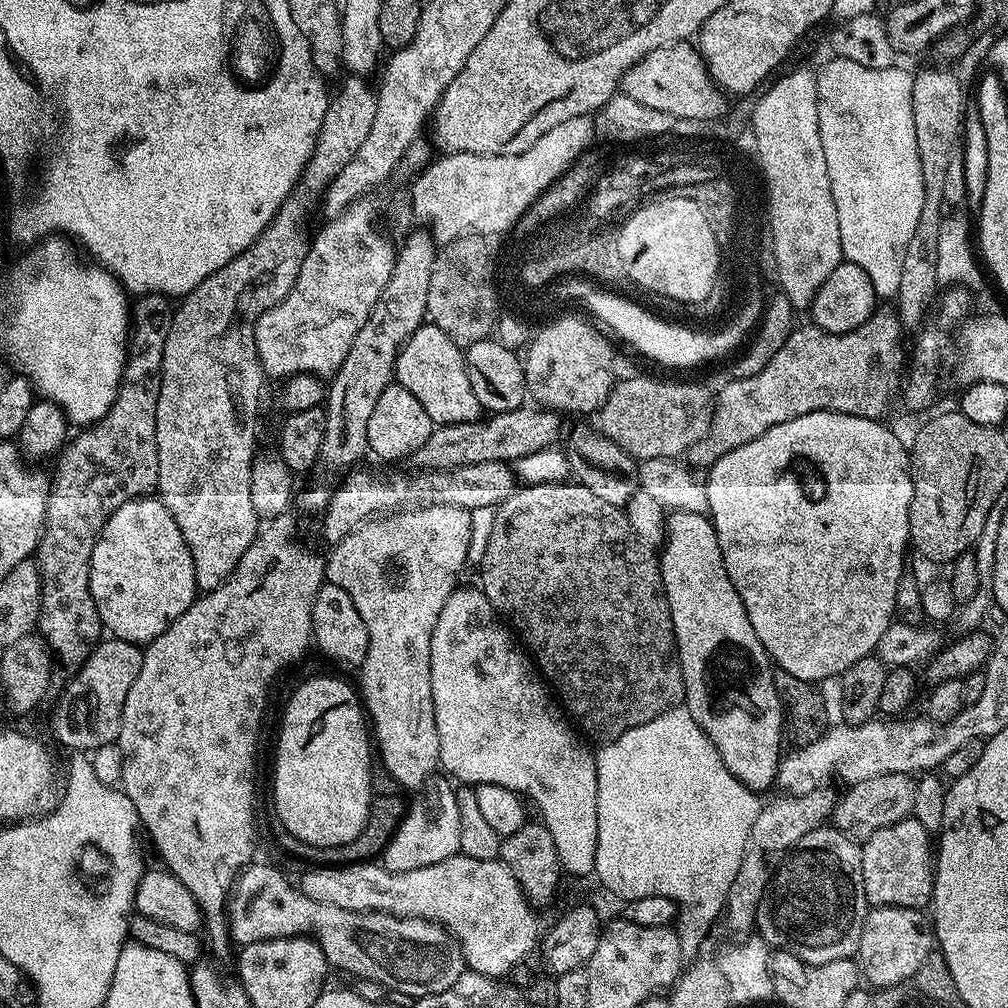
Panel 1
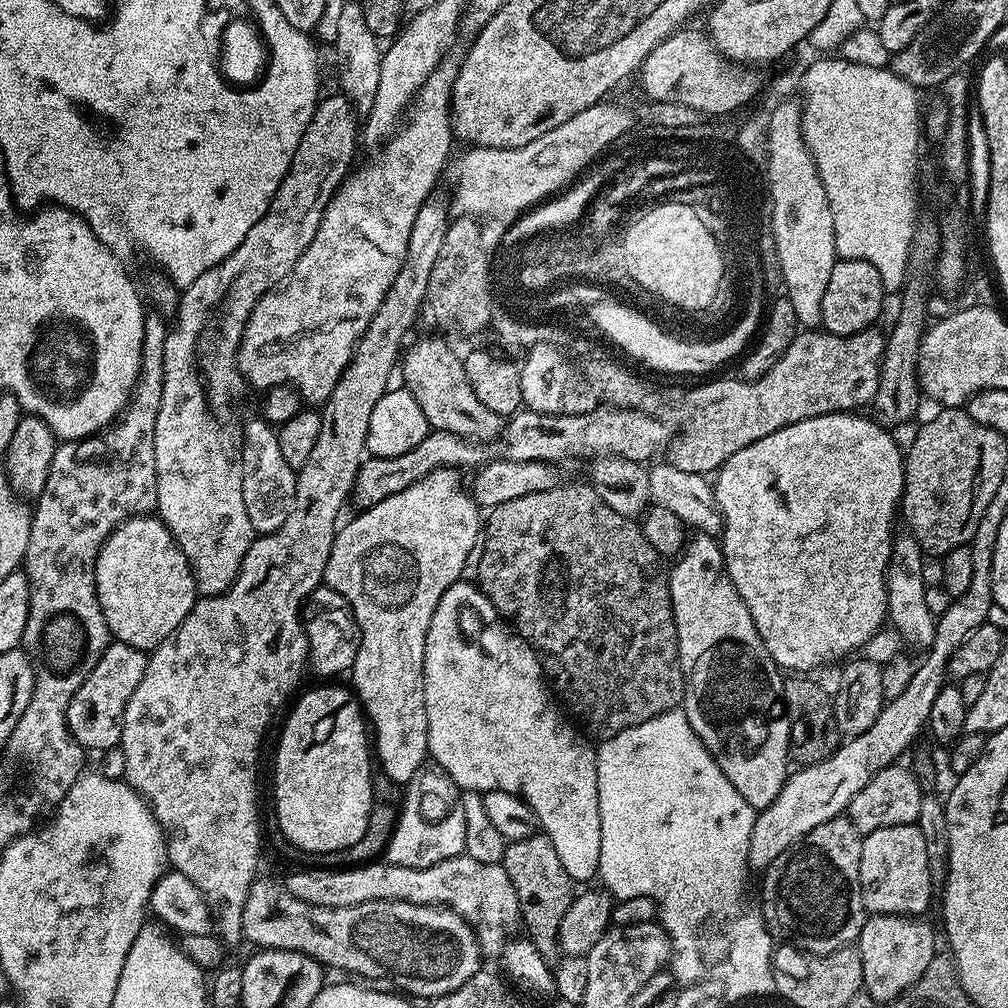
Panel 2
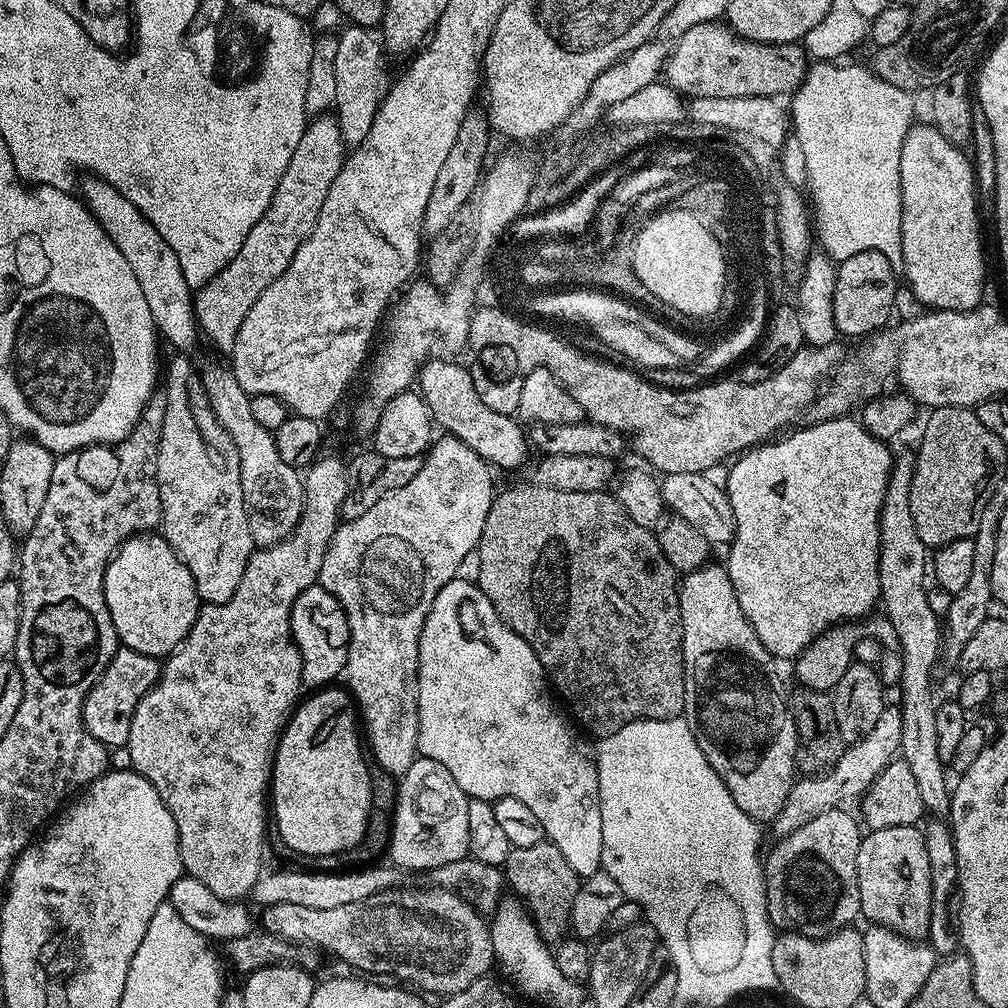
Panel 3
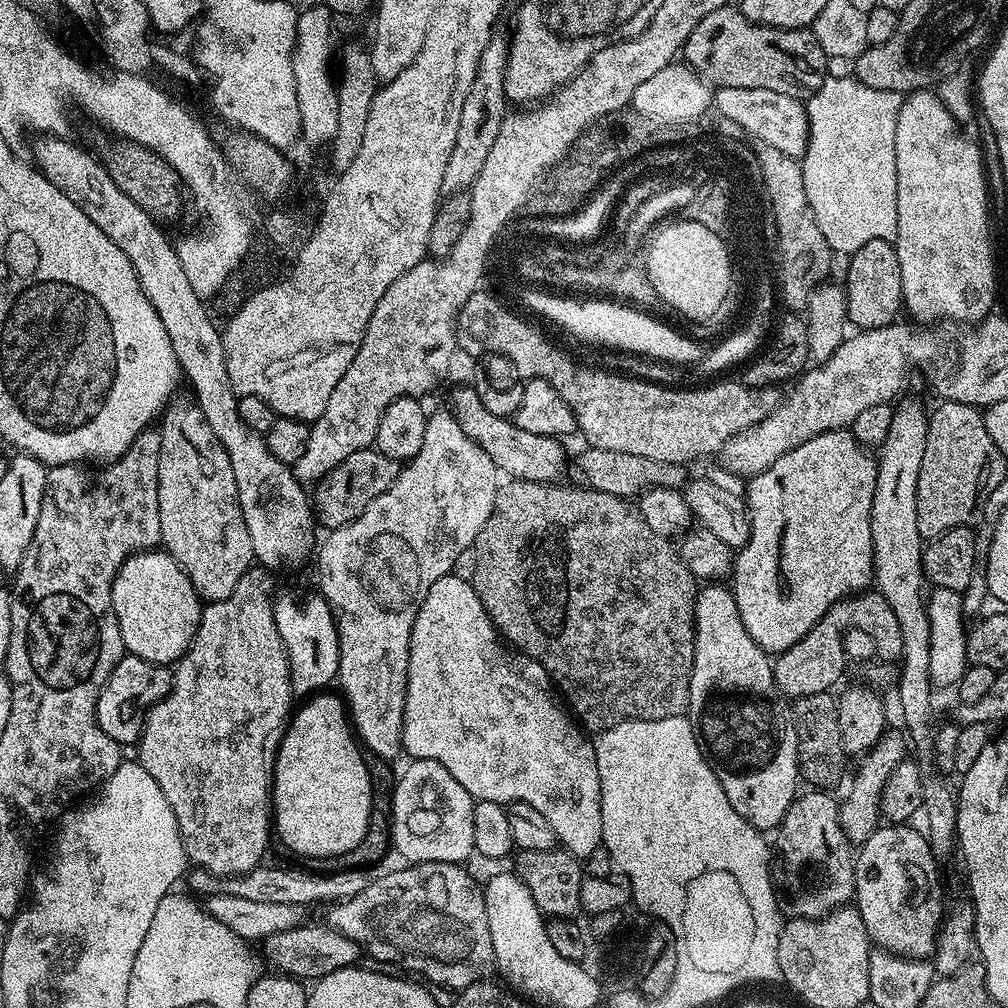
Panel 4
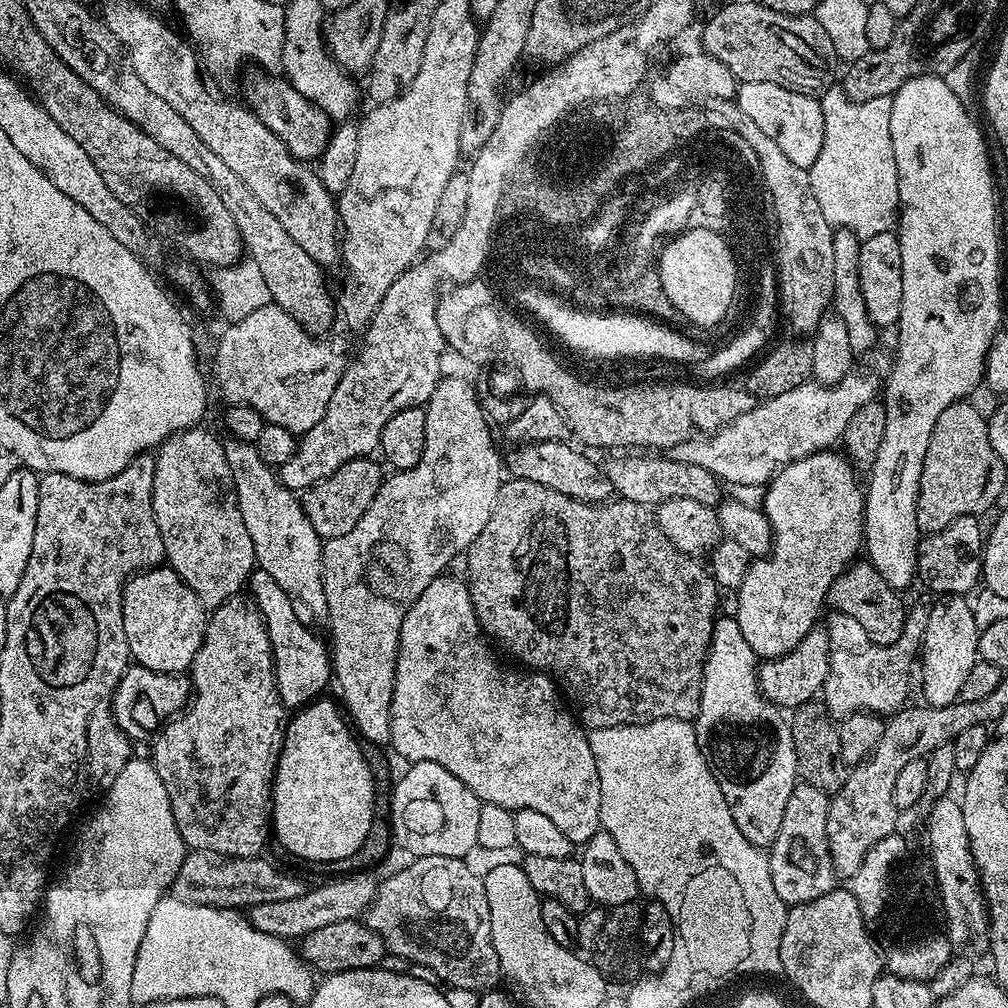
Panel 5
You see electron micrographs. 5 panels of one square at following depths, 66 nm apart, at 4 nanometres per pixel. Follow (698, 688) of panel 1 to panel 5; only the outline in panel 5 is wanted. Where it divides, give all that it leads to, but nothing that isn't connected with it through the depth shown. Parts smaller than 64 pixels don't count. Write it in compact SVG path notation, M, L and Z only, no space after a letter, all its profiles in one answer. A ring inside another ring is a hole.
M721 615L716 621L716 629L712 631L712 644L708 647L708 657L704 663L700 713L695 718L694 727L698 742L722 790L722 798L726 798L726 806L730 806L734 826L742 830L746 840L755 848L768 850L778 838L778 830L782 830L782 814L786 814L786 802L790 799L790 790L794 790L798 783L798 773L789 721L781 709L761 694L760 684L756 681L757 667L757 654L750 650L750 642L742 638L735 615Z

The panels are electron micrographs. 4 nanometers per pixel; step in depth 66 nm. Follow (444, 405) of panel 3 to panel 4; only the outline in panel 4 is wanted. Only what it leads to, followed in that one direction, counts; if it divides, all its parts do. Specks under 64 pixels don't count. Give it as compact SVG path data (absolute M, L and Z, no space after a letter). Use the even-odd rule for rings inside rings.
M475 387L454 389L450 411L455 416L458 426L462 426L468 437L478 446L482 446L486 454L490 454L494 466L503 475L505 472L505 477L539 484L555 484L565 479L564 448L560 445L563 443L555 436L530 434L511 419L490 414L490 410L486 410L486 406L481 402L479 391Z

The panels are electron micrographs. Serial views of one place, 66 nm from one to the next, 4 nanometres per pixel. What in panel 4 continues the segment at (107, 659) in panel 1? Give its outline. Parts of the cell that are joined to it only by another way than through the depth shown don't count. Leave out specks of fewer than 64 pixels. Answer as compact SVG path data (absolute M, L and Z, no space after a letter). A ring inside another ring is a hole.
M125 654L114 666L106 686L100 692L96 703L96 725L114 742L122 746L135 745L138 740L138 716L136 720L136 708L147 710L159 700L164 700L172 690L173 669L167 664L155 664L146 658L138 658L131 654Z

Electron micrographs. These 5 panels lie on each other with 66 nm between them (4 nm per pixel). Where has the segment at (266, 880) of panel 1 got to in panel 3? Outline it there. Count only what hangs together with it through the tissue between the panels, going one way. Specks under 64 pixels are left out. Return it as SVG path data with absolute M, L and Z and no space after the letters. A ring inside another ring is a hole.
M387 888L362 902L346 902L346 906L333 906L331 910L314 910L311 906L294 906L290 902L269 904L263 909L263 931L291 944L307 944L318 948L321 953L337 956L352 968L361 968L361 973L385 972L397 976L397 981L415 986L421 993L440 992L453 996L455 992L466 990L475 980L485 979L494 968L491 934L485 917L477 912L467 900L447 888Z

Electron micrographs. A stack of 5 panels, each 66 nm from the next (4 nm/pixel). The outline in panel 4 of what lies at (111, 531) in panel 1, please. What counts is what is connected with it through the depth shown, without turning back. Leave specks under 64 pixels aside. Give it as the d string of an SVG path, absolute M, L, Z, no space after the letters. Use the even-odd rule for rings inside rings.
M149 550L130 557L116 575L112 601L122 630L122 642L131 655L172 666L196 637L202 601L190 578L168 552Z

